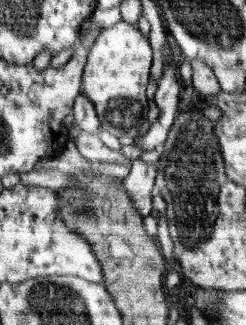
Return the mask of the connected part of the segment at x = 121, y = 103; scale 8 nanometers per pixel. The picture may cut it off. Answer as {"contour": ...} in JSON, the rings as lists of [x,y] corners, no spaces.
{"contour":[[[119,21],[113,27],[101,30],[85,63],[81,90],[95,105],[100,126],[112,135],[119,137],[128,134],[136,137],[148,127],[149,101],[145,97],[145,91],[151,67],[153,67],[153,51],[149,39],[143,37],[137,25]]]}

